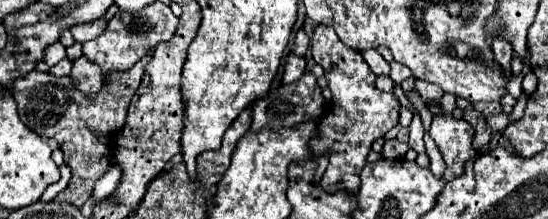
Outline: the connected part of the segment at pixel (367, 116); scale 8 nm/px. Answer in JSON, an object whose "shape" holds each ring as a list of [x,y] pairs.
{"shape":[[[316,26],[312,36],[312,56],[316,64],[324,68],[324,76],[332,90],[332,102],[328,114],[324,114],[316,138],[310,140],[310,150],[316,156],[328,154],[330,164],[322,176],[324,190],[340,190],[346,188],[350,192],[358,192],[360,186],[360,170],[367,163],[368,152],[372,142],[384,136],[390,128],[398,124],[398,100],[392,94],[384,94],[376,90],[376,75],[366,64],[362,52],[348,48],[336,32],[328,26]]]}

